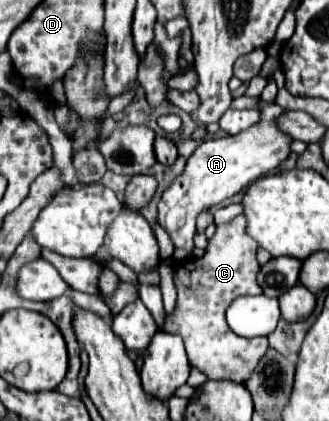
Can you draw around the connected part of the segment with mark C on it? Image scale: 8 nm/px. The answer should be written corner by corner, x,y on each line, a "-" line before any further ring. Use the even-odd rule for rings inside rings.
242,215
226,225
218,225
214,237
208,241
206,253
188,261
180,261
174,269
174,285
178,291
174,313
166,317
162,331
178,333
184,339
188,361
200,369
208,379
226,377
244,383
254,371
254,365
268,349
266,337
242,339
226,325
226,307
238,295
262,293
256,283
260,265
256,261
258,243
246,235
246,219

